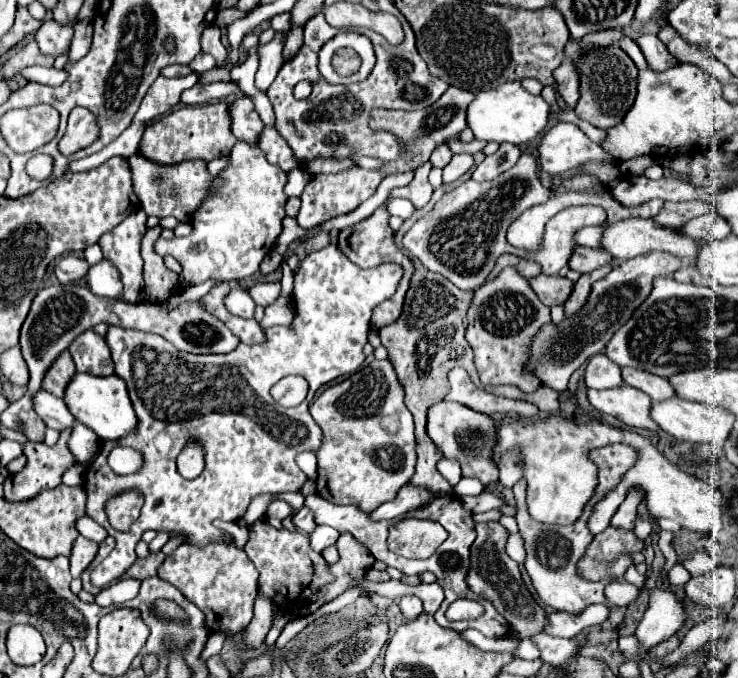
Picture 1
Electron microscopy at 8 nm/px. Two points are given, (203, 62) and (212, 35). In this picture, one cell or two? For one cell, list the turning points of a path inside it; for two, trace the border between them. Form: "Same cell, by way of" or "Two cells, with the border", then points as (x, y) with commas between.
Two cells, with the border (201, 51), (211, 54), (216, 59), (217, 66)

